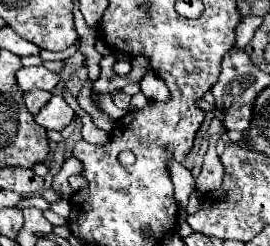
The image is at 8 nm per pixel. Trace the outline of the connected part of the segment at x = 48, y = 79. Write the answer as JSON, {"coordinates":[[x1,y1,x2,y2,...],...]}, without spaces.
{"coordinates":[[29,66,29,68,21,68,17,72,17,84,23,92,29,90,53,90,59,82,59,74,47,70,45,66]]}

